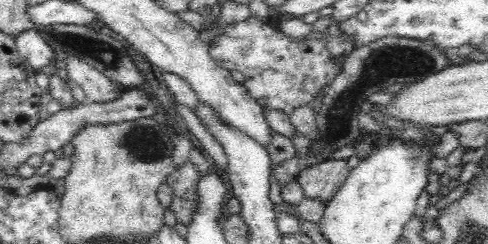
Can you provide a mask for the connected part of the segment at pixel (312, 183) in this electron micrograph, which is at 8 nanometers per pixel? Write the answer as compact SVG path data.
M328 159L326 162L320 162L316 166L302 170L297 179L304 198L322 202L326 207L348 176L350 168L346 162L345 159Z

